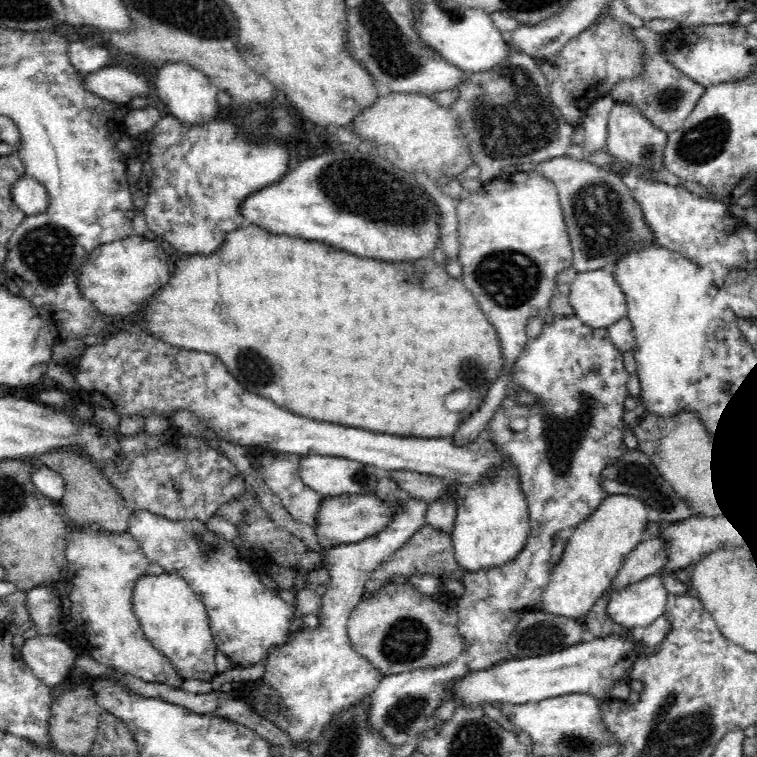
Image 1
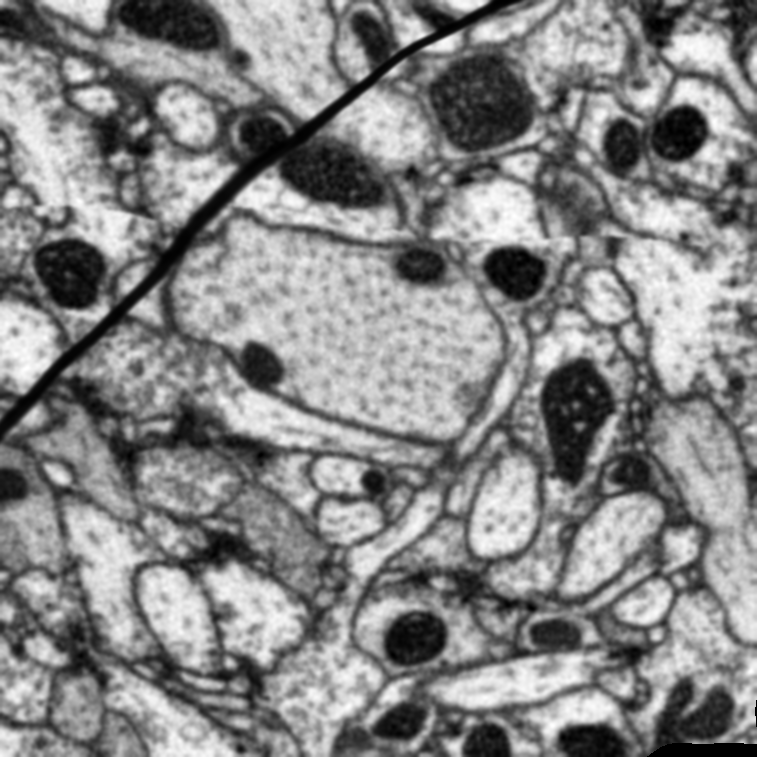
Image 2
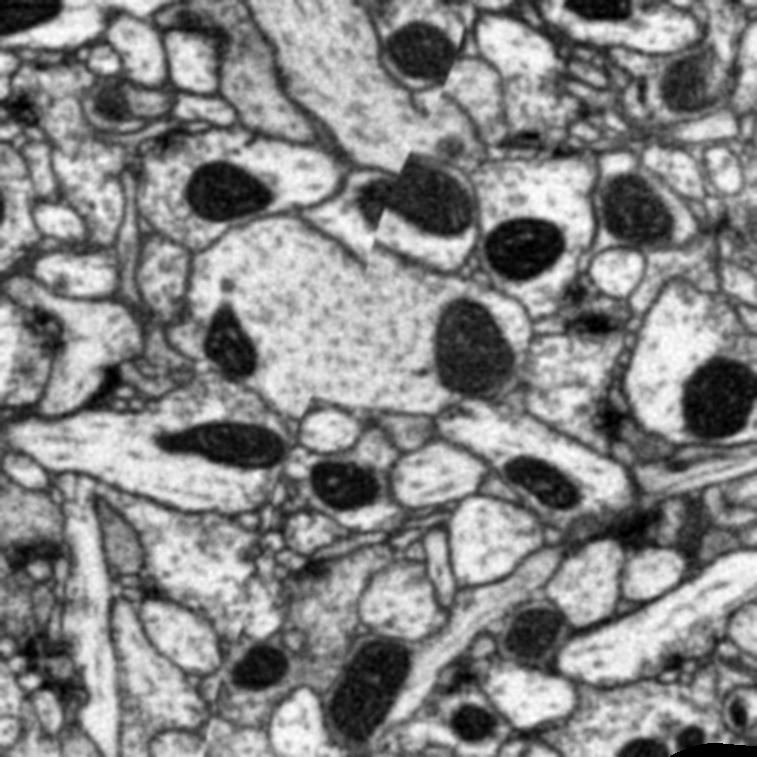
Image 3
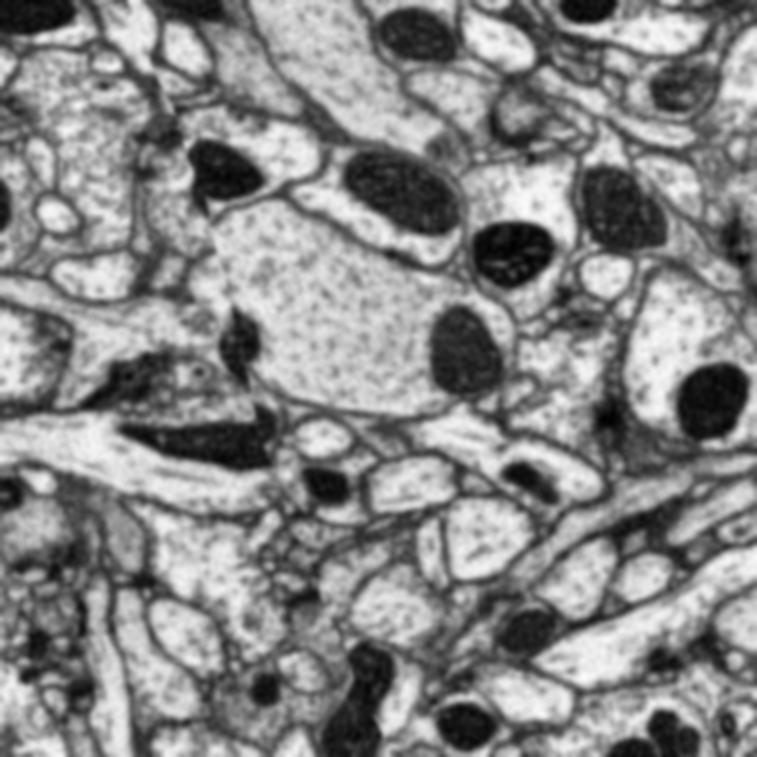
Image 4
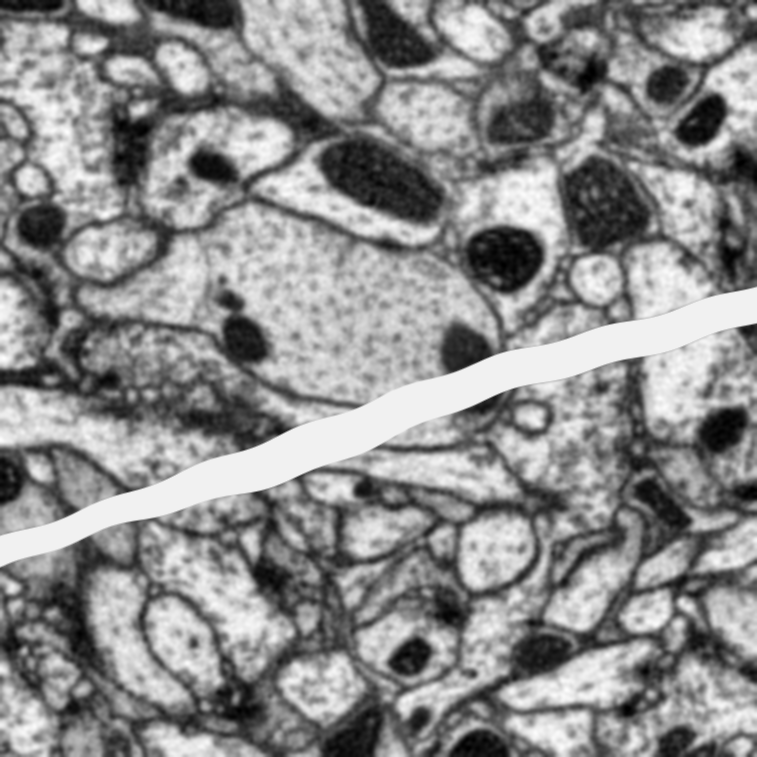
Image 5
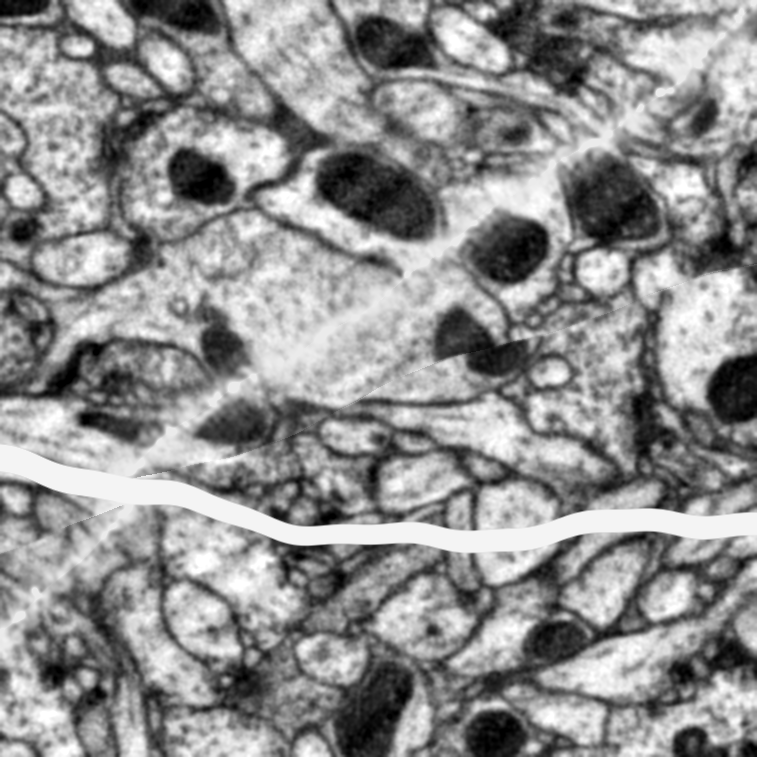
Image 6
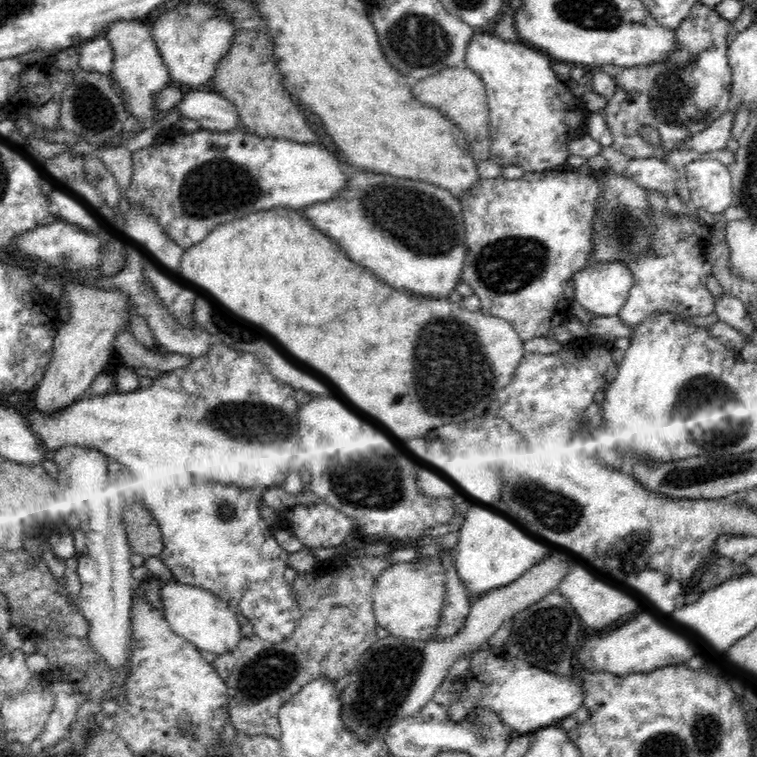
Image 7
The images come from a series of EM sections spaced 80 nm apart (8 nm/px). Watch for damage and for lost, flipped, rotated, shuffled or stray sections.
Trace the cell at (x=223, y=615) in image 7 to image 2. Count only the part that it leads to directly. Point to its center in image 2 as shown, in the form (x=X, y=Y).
(x=175, y=606)

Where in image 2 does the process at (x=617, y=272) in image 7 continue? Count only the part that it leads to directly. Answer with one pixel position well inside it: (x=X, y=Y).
(x=602, y=296)

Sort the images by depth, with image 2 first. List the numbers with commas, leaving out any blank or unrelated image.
2, 1, 5, 6, 4, 3, 7

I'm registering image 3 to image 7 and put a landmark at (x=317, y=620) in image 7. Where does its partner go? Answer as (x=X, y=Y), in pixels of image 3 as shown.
(x=307, y=618)

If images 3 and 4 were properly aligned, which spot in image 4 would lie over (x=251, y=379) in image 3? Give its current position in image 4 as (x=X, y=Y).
(x=251, y=356)

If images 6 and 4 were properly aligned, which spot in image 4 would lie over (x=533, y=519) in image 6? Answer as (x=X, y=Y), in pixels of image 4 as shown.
(x=505, y=530)

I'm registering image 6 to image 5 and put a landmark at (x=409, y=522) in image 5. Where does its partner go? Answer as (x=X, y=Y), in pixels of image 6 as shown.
(x=428, y=482)

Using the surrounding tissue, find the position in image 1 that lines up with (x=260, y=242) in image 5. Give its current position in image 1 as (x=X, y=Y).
(x=266, y=263)

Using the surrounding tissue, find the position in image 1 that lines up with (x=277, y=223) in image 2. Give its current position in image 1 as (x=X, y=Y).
(x=275, y=238)

